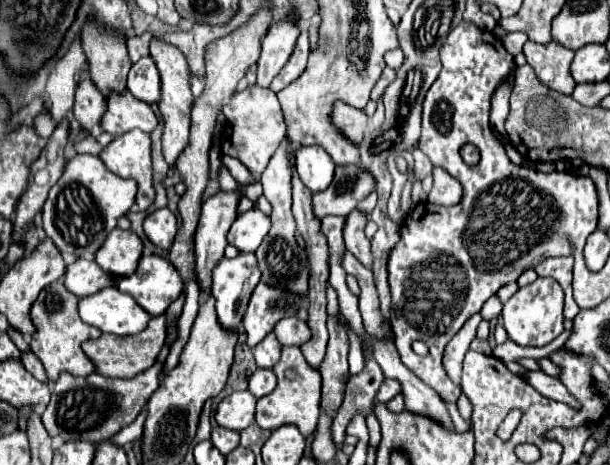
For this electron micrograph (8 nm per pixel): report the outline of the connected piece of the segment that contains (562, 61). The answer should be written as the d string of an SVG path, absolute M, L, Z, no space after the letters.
M528 40L524 44L524 54L544 86L562 94L572 94L576 86L574 78L570 76L570 62L574 58L574 50L568 50L554 40L548 44L536 44Z

